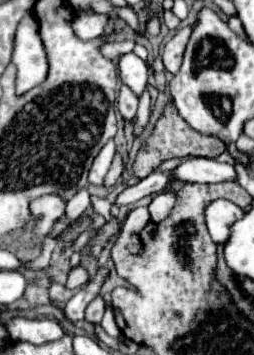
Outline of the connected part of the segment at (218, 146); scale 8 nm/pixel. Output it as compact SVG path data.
M167 103L165 109L163 109L163 115L157 119L155 129L153 129L153 133L149 135L145 147L141 147L139 153L137 153L137 157L135 157L133 173L135 173L137 179L143 179L143 177L151 175L151 173L155 171L155 167L161 165L161 161L167 161L167 159L173 159L173 157L189 157L189 155L213 159L213 157L219 157L219 155L225 153L225 151L227 151L227 147L225 147L225 143L223 143L219 137L197 133L197 131L191 129L191 125L185 123L185 119L177 113L175 105L173 105L173 103Z

